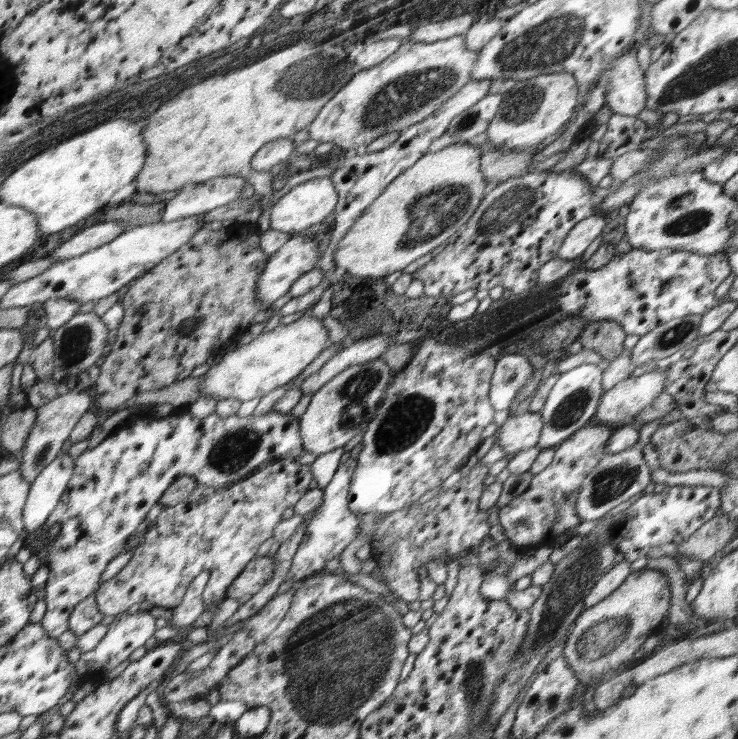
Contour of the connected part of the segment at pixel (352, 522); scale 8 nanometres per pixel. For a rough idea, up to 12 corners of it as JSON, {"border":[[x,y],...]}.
{"border":[[357,460],[340,463],[283,582],[324,572],[360,535]]}

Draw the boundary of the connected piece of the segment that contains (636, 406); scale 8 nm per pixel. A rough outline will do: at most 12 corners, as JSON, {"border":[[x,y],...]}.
{"border":[[667,372],[603,391],[594,421],[620,426],[665,392]]}

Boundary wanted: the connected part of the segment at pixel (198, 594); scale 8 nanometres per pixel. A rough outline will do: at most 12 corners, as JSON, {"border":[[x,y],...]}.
{"border":[[207,571],[188,587],[183,602],[172,608],[172,627],[190,626],[204,614]]}

